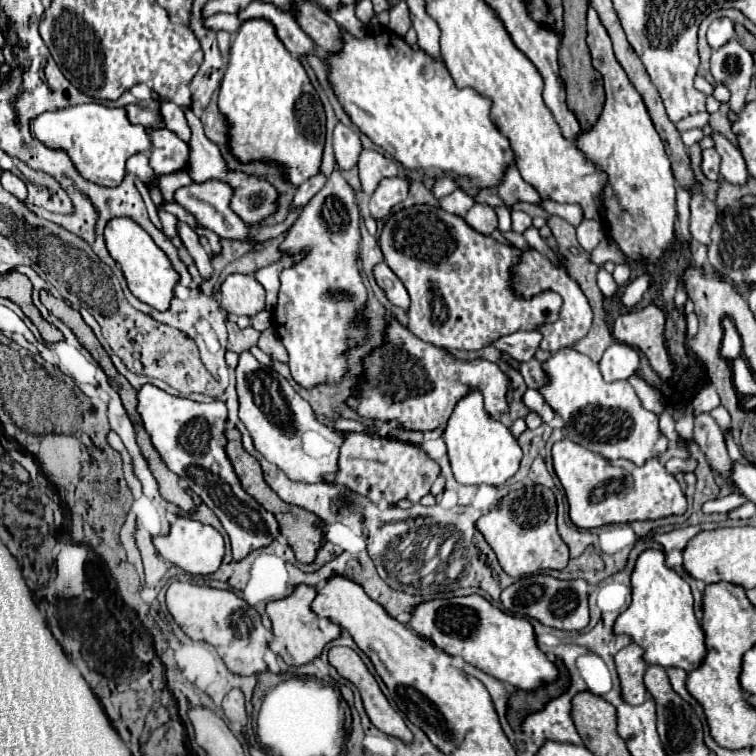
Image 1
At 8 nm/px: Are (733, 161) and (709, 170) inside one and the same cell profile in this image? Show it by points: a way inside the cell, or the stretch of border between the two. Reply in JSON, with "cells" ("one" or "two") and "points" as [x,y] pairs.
{"cells":"two","points":[[715,147],[715,150],[717,150],[717,152],[721,155],[722,160],[720,167],[720,178]]}

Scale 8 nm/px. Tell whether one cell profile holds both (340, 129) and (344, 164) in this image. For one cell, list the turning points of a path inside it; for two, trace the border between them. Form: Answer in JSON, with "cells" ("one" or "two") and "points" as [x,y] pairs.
{"cells":"one","points":[[342,158]]}

